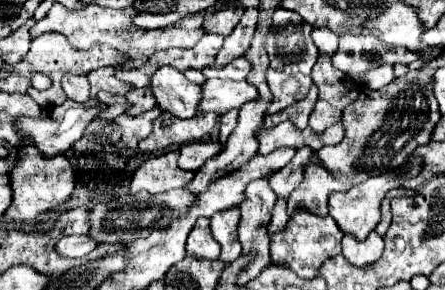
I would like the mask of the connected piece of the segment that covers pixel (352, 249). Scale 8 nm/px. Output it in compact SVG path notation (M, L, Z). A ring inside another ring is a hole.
M373 231L365 241L355 241L353 237L342 238L342 254L355 267L375 263L383 253L383 239Z

